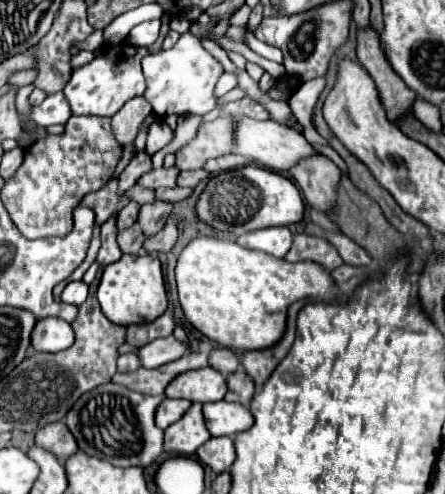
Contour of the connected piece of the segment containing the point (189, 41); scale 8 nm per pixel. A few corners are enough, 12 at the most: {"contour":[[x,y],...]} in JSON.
{"contour":[[184,33],[146,55],[154,113],[206,115],[222,65]]}

